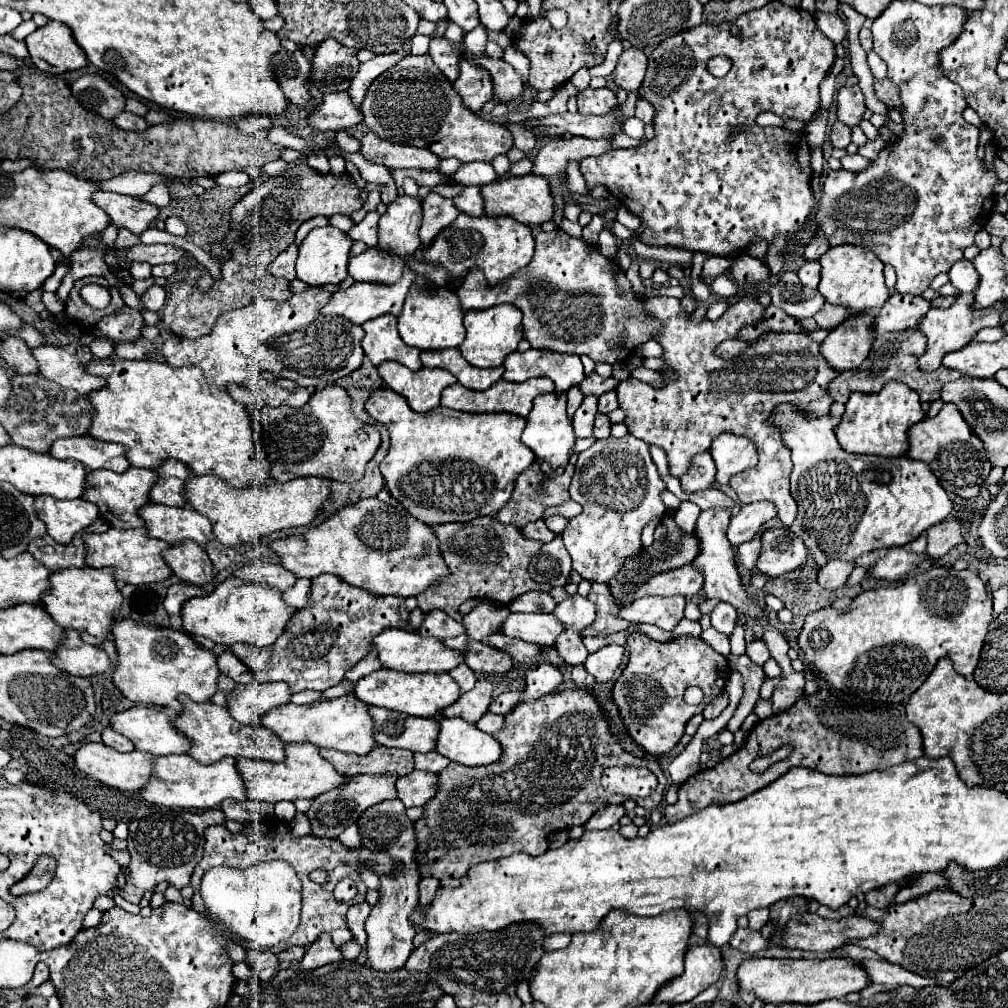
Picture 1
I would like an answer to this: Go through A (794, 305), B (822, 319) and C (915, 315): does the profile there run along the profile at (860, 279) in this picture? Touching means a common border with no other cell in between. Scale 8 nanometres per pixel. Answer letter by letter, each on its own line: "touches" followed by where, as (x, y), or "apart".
A: touches (821, 295)
B: touches (841, 306)
C: touches (885, 302)

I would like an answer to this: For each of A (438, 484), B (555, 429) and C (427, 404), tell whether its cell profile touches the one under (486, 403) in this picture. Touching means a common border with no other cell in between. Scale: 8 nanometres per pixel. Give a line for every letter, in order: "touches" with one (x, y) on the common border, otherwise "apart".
A: touches (482, 412)
B: touches (535, 398)
C: touches (443, 390)

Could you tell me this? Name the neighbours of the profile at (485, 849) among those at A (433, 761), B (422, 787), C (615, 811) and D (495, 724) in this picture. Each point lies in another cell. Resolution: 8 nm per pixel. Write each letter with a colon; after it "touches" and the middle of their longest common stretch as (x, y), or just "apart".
A: touches (444, 767)
B: touches (436, 793)
C: touches (598, 809)
D: touches (501, 726)

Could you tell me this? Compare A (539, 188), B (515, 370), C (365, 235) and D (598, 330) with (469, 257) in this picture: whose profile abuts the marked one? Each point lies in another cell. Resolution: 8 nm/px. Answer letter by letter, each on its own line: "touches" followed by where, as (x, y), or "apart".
A: touches (510, 216)
B: apart
C: apart
D: touches (502, 279)

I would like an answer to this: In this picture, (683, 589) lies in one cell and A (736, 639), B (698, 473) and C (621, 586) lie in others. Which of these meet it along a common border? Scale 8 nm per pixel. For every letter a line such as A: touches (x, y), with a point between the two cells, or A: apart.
A: apart
B: apart
C: touches (659, 574)

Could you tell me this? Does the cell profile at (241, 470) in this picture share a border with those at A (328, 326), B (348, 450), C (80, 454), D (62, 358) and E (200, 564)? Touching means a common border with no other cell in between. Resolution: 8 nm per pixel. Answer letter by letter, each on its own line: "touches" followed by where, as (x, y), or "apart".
A: touches (202, 374)
B: touches (260, 449)
C: touches (115, 443)
D: touches (95, 375)
E: apart

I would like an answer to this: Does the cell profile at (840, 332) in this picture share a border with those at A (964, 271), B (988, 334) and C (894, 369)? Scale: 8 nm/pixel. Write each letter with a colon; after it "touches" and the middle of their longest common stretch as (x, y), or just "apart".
A: apart
B: apart
C: touches (864, 361)

